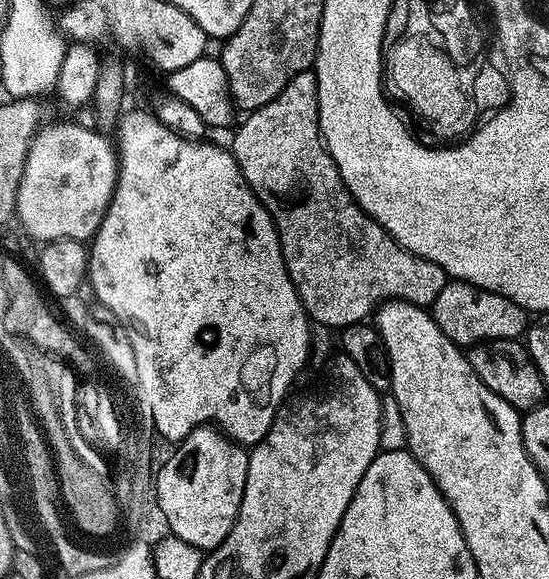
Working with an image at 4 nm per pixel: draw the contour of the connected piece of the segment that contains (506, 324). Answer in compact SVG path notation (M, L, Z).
M456 280L446 281L443 292L435 296L431 313L442 332L462 348L472 348L495 340L517 340L527 330L527 311L522 306L507 300L507 296L499 296L495 292L487 292L478 286Z

